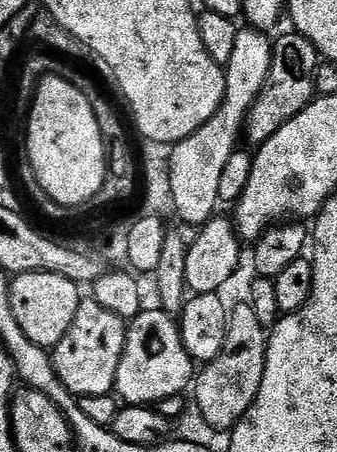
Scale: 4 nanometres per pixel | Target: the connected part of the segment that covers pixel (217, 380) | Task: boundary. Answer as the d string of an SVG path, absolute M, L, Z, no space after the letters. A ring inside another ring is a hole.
M242 302L229 309L230 329L226 332L224 350L212 363L197 373L193 385L192 400L204 419L216 432L229 433L244 418L260 390L266 365L267 329L260 326L256 314L252 314L249 303Z

